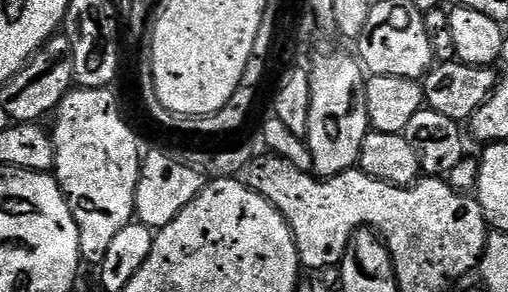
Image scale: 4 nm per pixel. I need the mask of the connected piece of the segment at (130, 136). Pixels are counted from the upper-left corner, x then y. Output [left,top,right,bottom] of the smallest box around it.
[52,87,143,266]

